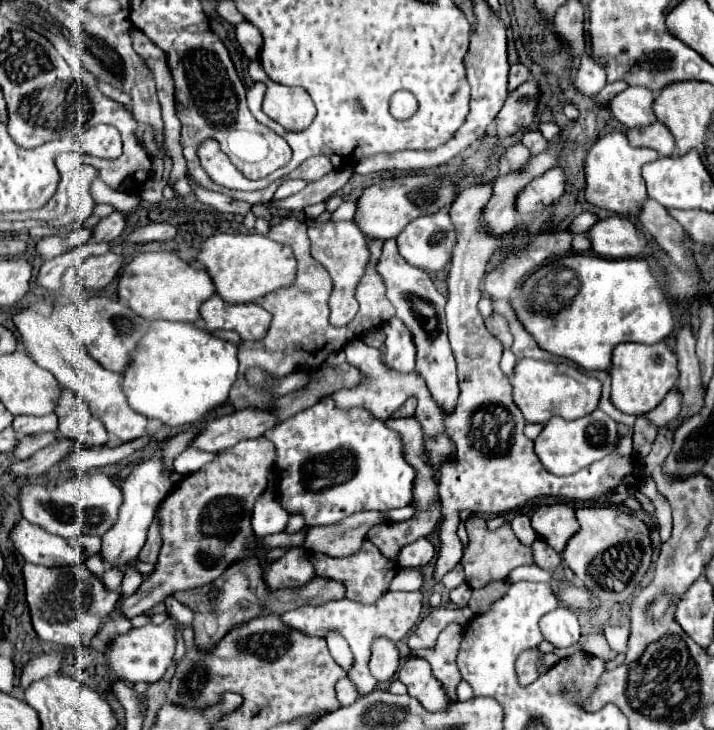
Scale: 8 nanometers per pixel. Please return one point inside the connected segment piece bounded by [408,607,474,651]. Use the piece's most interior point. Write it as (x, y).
(425, 635)

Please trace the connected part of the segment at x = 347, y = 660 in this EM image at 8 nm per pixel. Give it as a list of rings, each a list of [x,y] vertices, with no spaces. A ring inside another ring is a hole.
[[[330,633],[330,637],[326,637],[326,643],[328,643],[328,649],[330,649],[332,657],[336,659],[336,663],[344,671],[348,671],[348,667],[352,665],[352,653],[350,653],[346,639],[340,633]]]

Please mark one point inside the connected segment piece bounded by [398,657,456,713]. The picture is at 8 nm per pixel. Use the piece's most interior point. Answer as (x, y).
(415, 673)

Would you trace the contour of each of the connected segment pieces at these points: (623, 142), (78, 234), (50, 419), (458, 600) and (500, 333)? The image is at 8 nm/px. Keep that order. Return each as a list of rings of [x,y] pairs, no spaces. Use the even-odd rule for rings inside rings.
[[[620,131],[602,135],[586,155],[586,201],[618,215],[638,215],[642,203],[648,199],[640,169],[642,165],[656,161],[658,157],[660,155],[654,153],[654,149],[632,147],[626,135]]]
[[[76,229],[72,233],[66,233],[66,241],[70,241],[70,249],[86,243],[90,239],[90,229]]]
[[[54,413],[44,415],[44,417],[20,415],[20,417],[14,417],[12,429],[18,435],[34,435],[34,433],[48,433],[48,431],[54,433],[58,429],[58,417]]]
[[[462,583],[460,587],[456,587],[456,589],[450,591],[450,601],[454,605],[458,605],[458,607],[464,607],[468,603],[468,599],[470,599],[470,593],[472,593],[472,589]]]
[[[492,313],[492,315],[486,319],[486,329],[490,331],[490,335],[494,335],[494,337],[504,345],[504,349],[510,349],[510,345],[512,345],[512,335],[510,335],[510,331],[508,331],[508,325],[506,325],[506,319],[504,319],[504,317]]]

